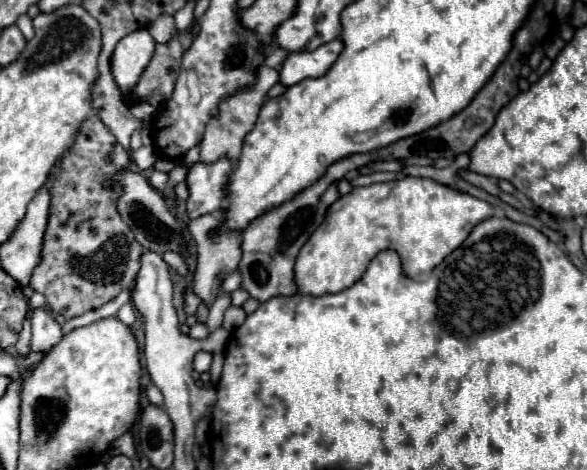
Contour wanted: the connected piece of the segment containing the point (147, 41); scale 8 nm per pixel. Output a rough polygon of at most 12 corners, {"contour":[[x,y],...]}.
{"contour":[[141,28],[125,36],[111,60],[115,84],[129,104],[155,52],[155,40]]}

